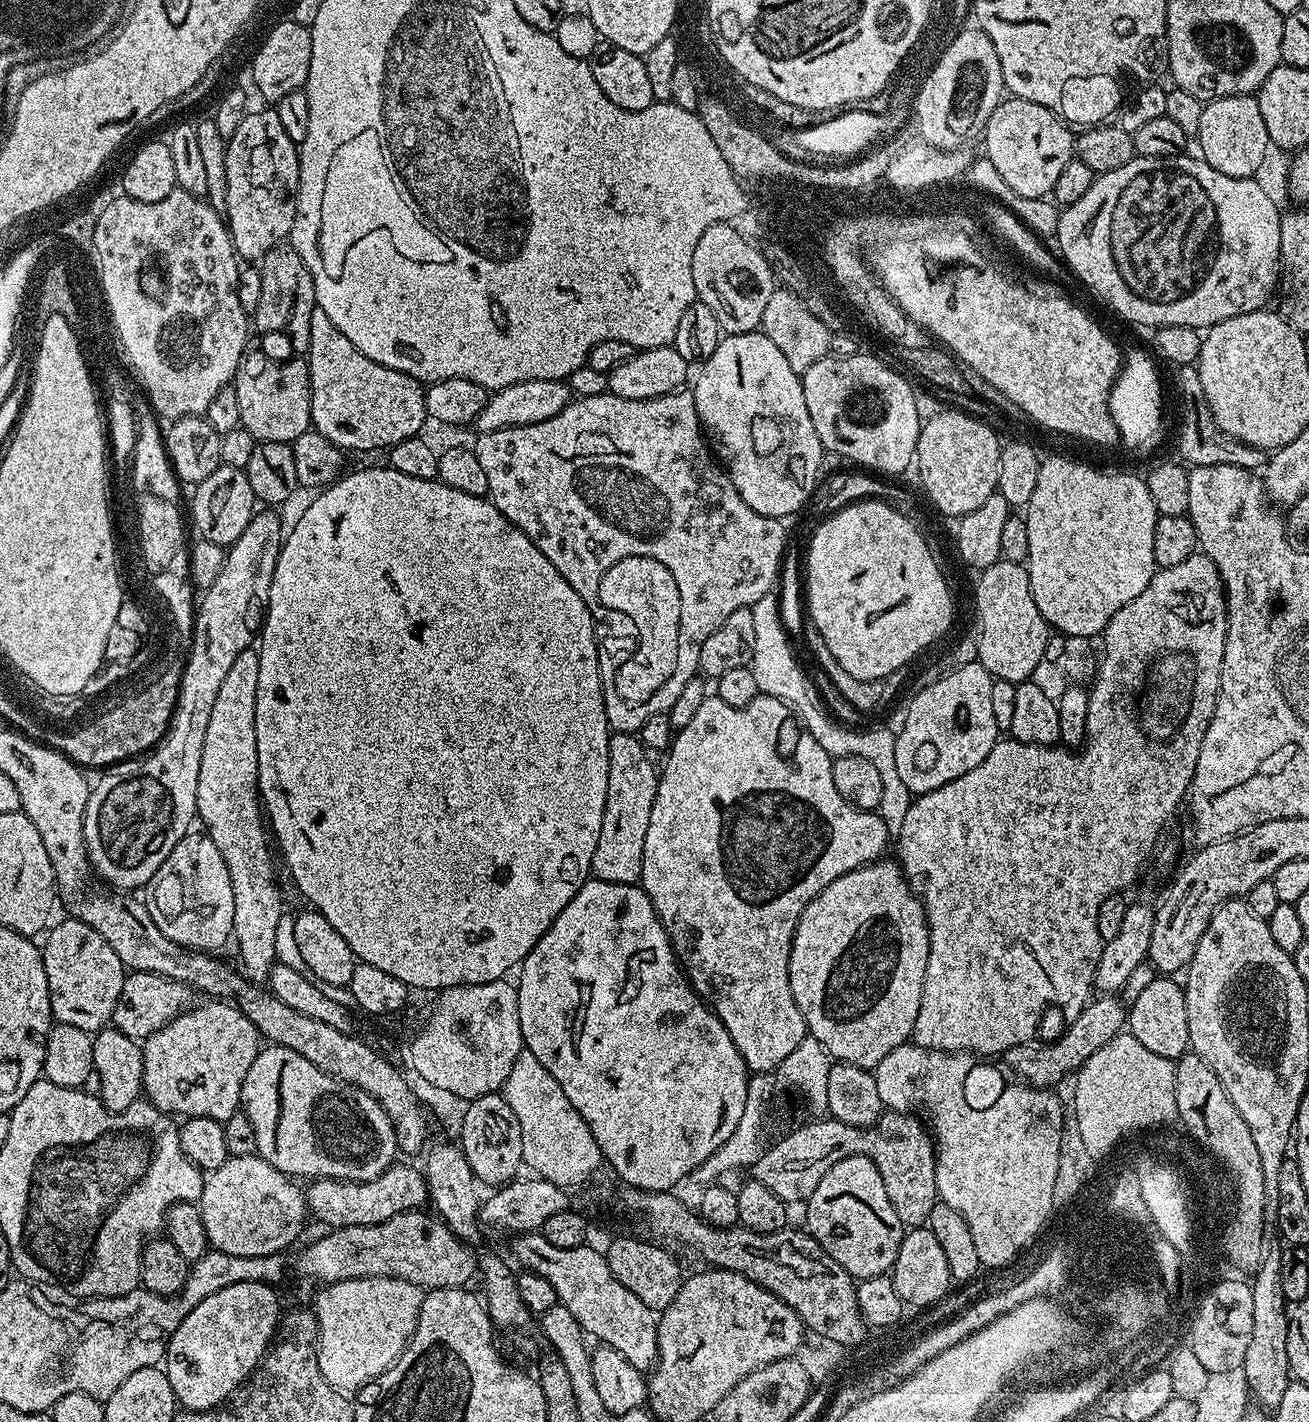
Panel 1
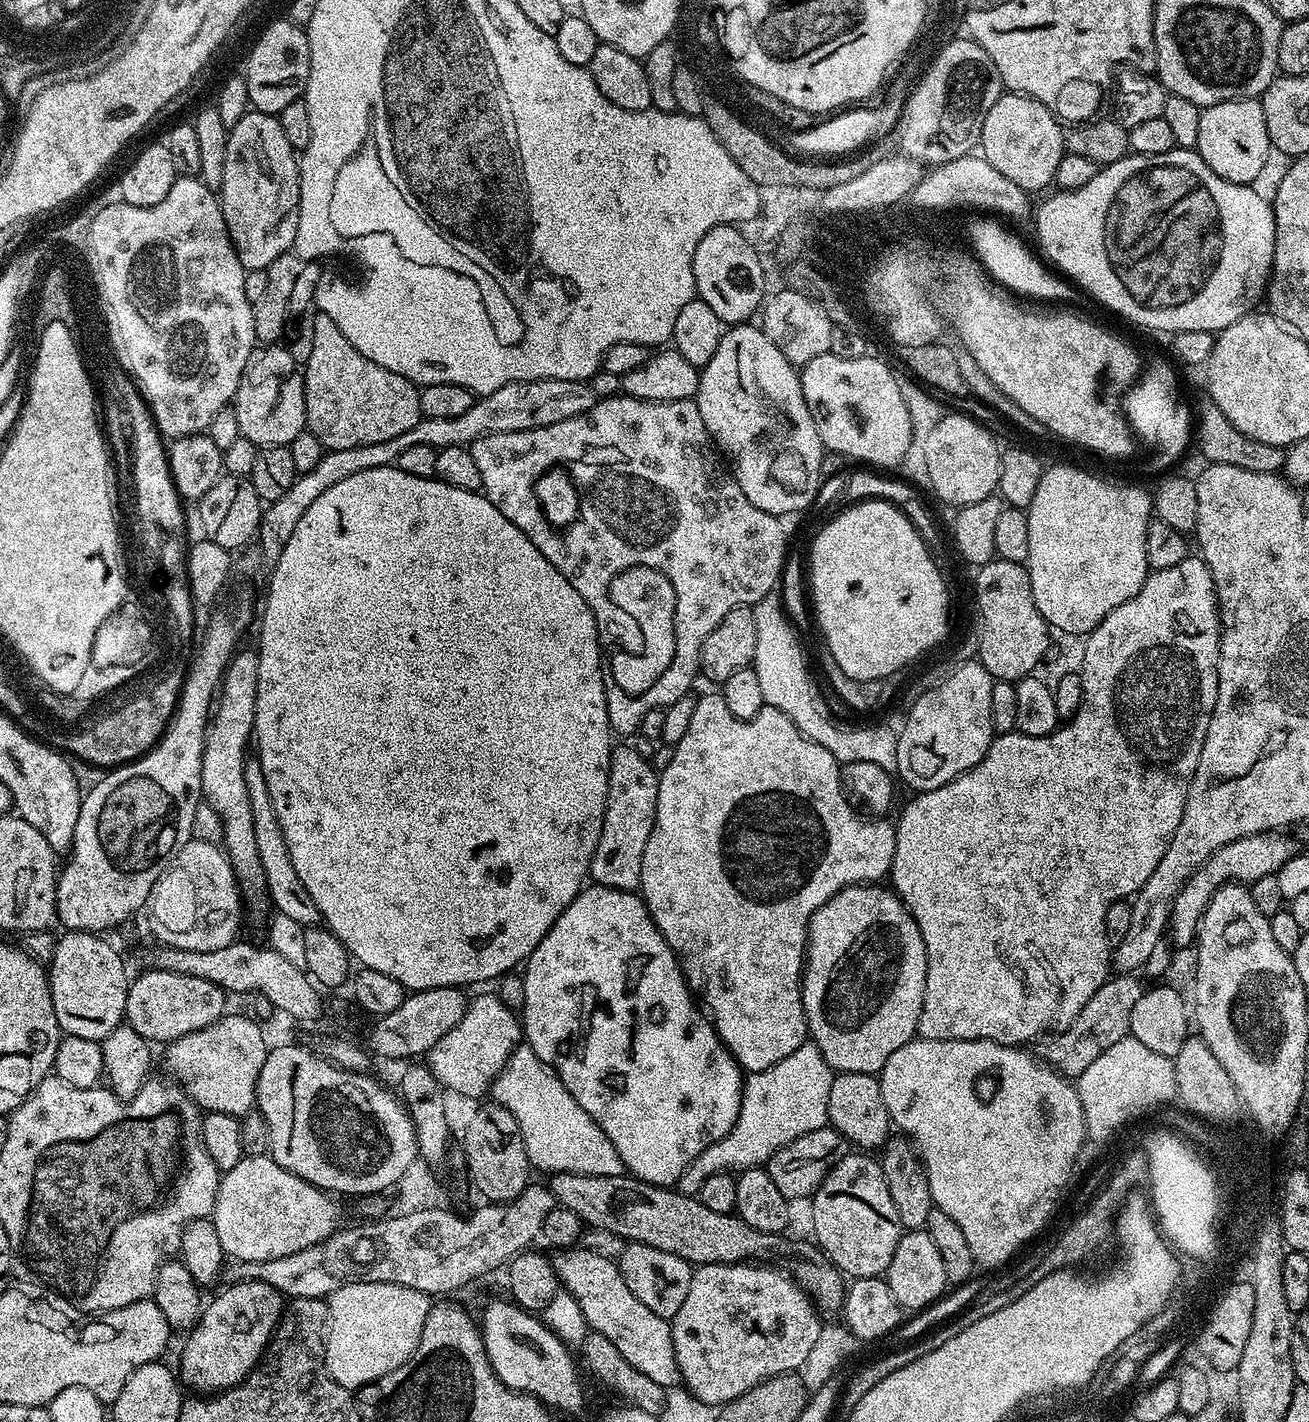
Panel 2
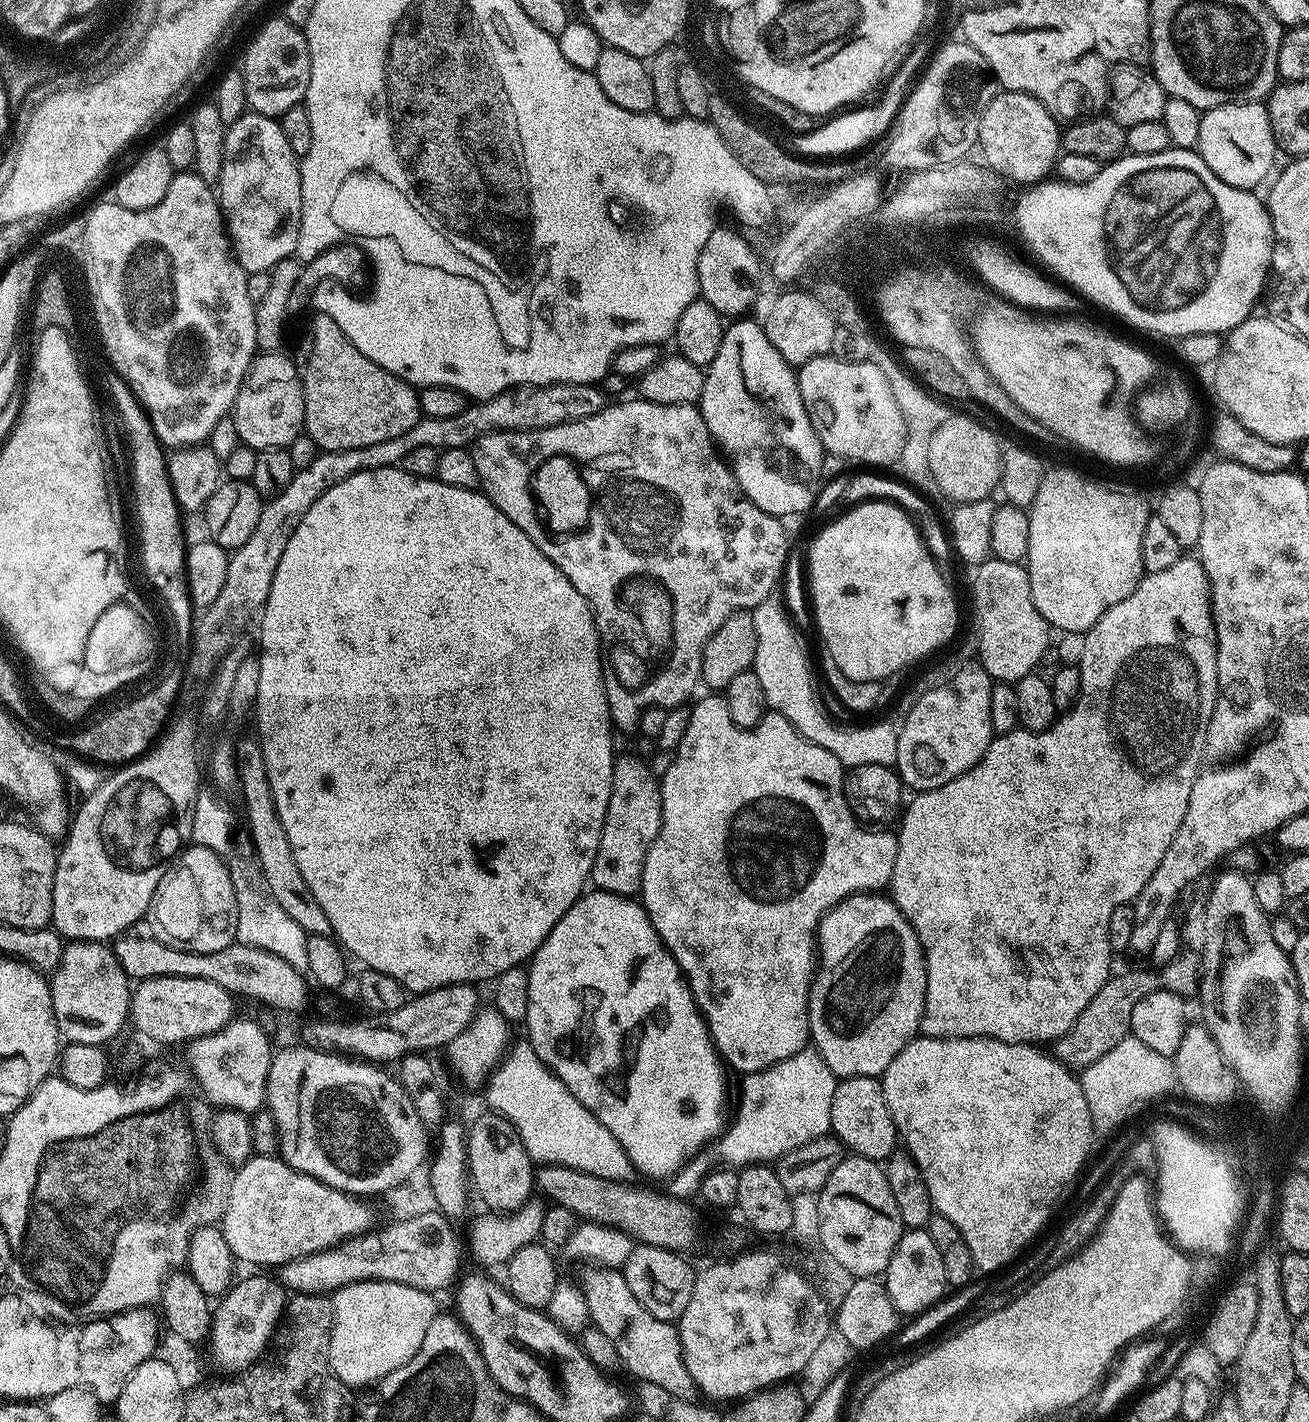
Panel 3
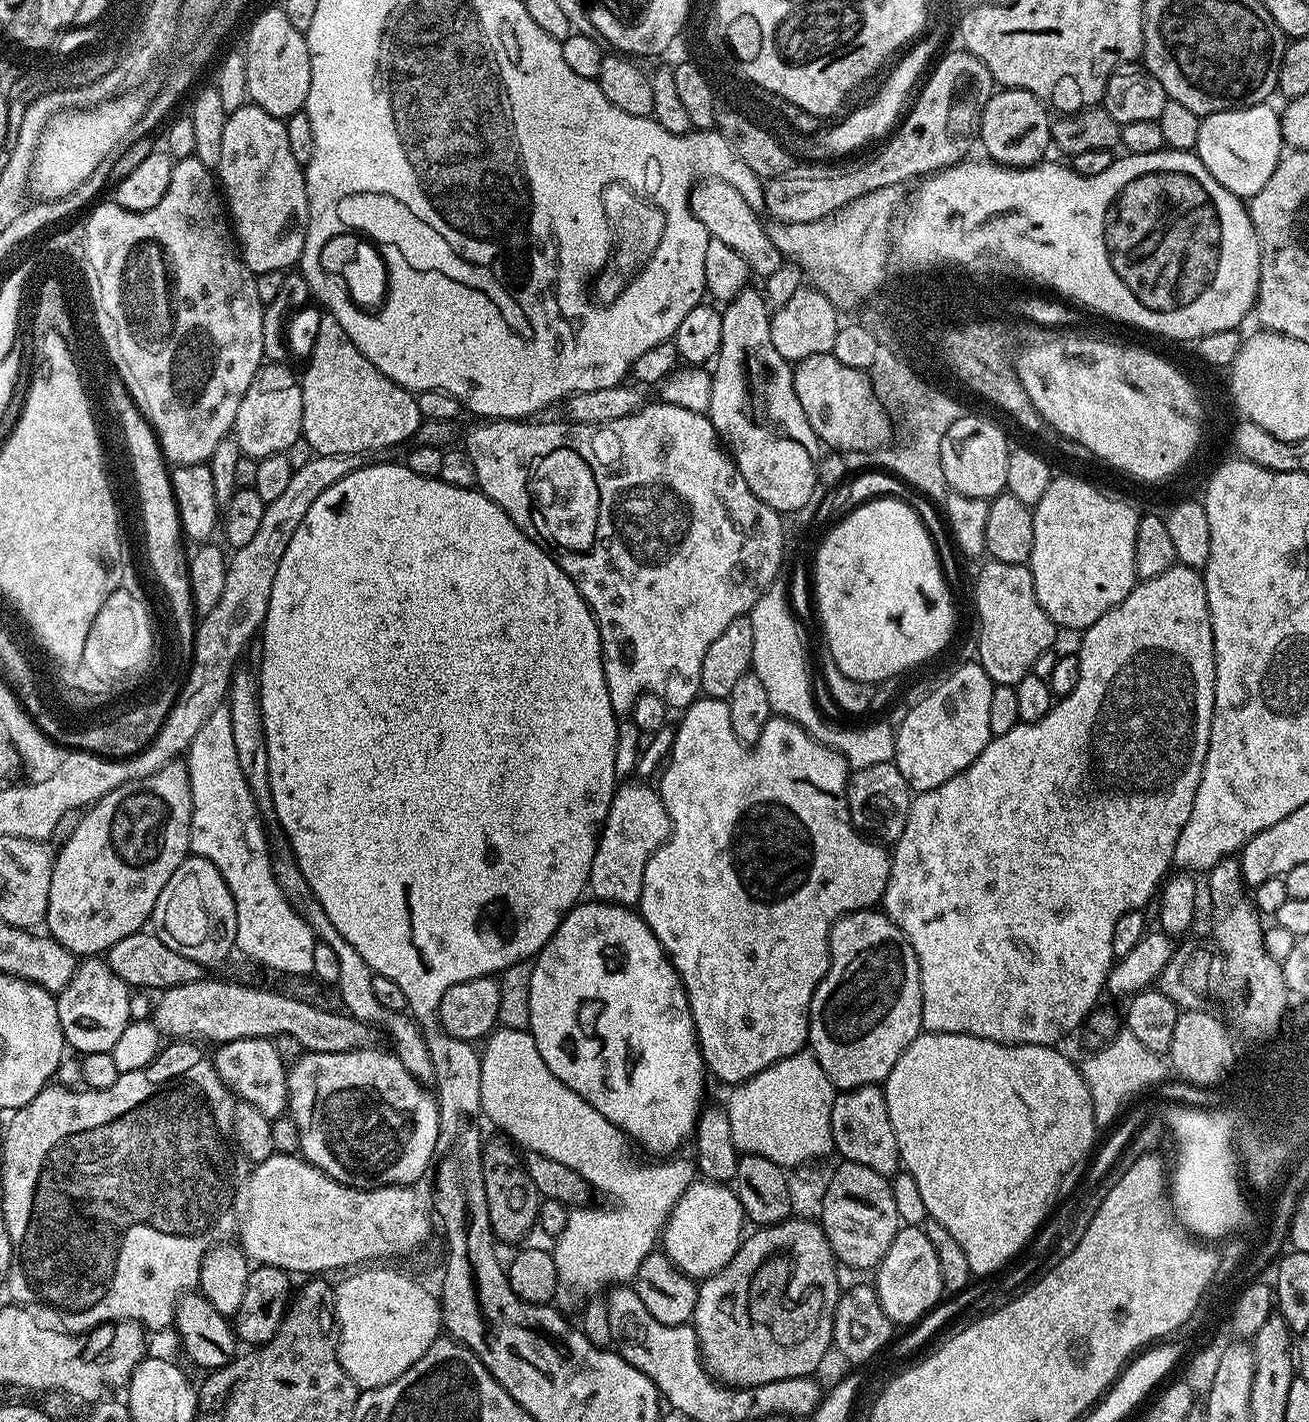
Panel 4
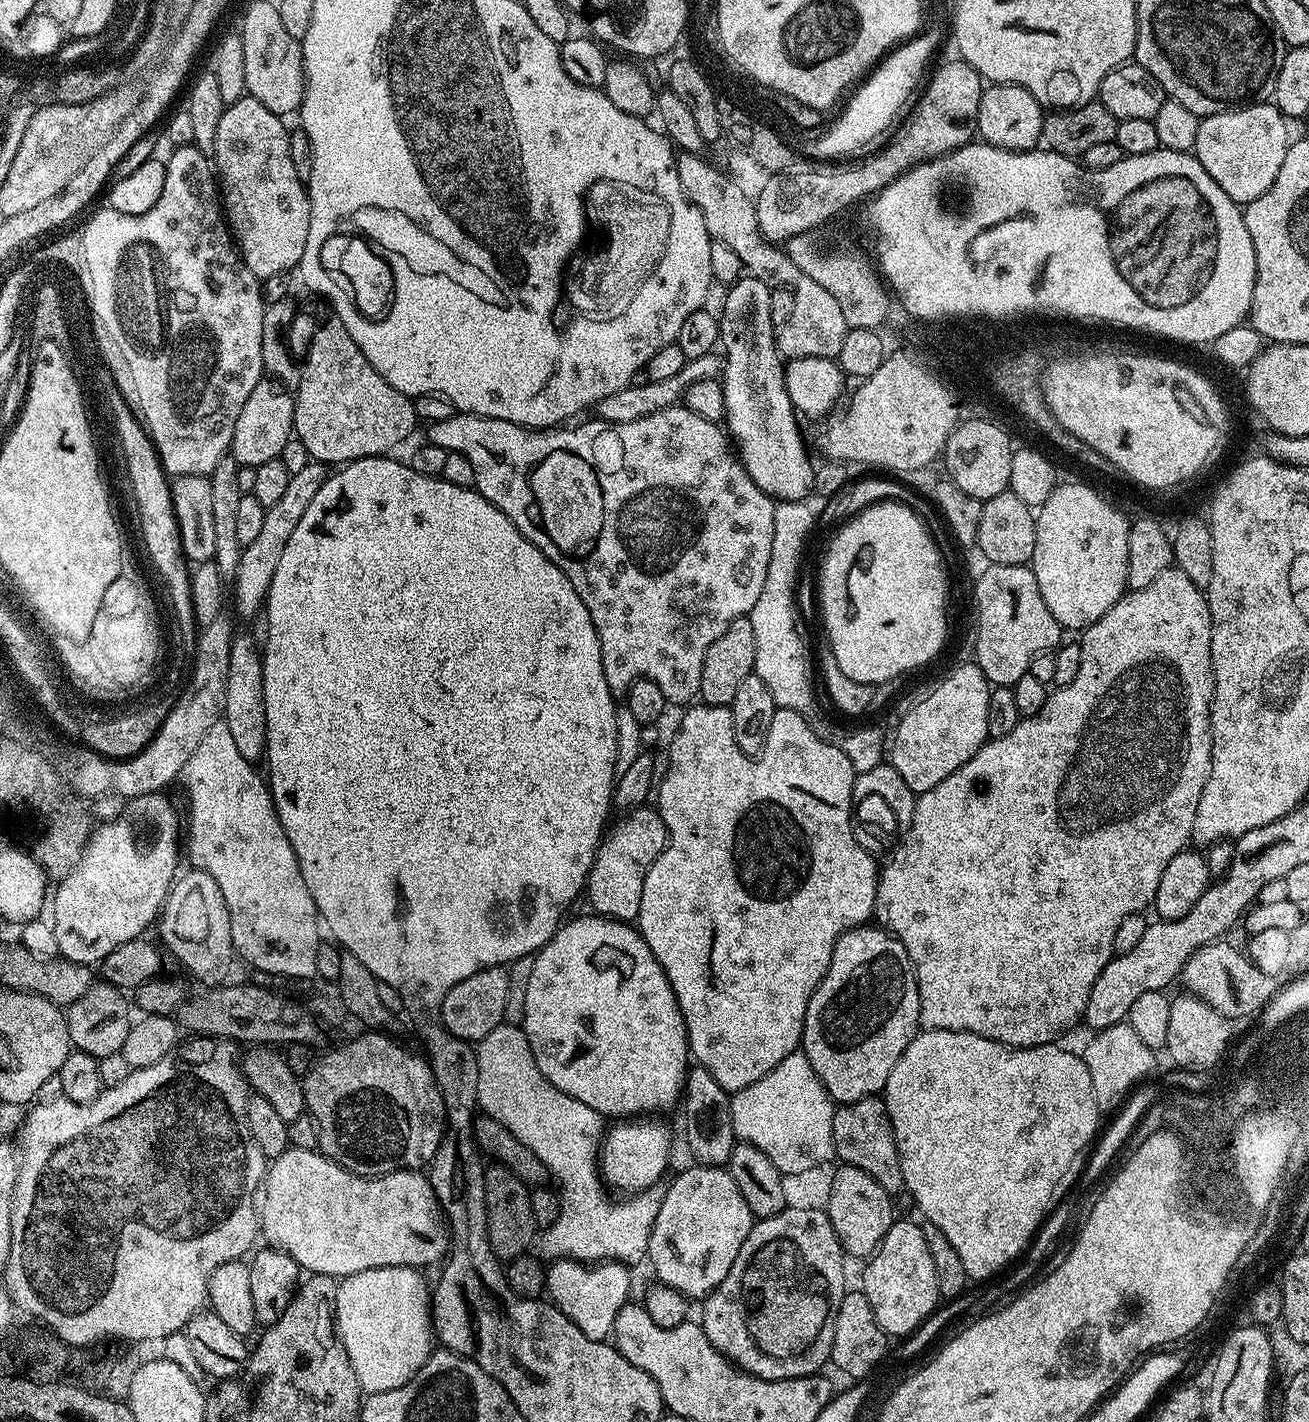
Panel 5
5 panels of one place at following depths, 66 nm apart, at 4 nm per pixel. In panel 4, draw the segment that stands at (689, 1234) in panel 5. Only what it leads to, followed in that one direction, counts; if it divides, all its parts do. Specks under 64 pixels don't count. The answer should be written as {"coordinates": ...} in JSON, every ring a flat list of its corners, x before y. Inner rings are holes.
{"coordinates":[[698,1178,678,1198,678,1202,668,1214,662,1233,662,1251,679,1272,685,1272,697,1282,703,1282,709,1276,721,1272,730,1262,730,1258,734,1258,734,1254,740,1249,740,1241,746,1235,744,1224,746,1225,746,1217,742,1210,742,1202,738,1202,736,1197,735,1188,728,1184]]}

